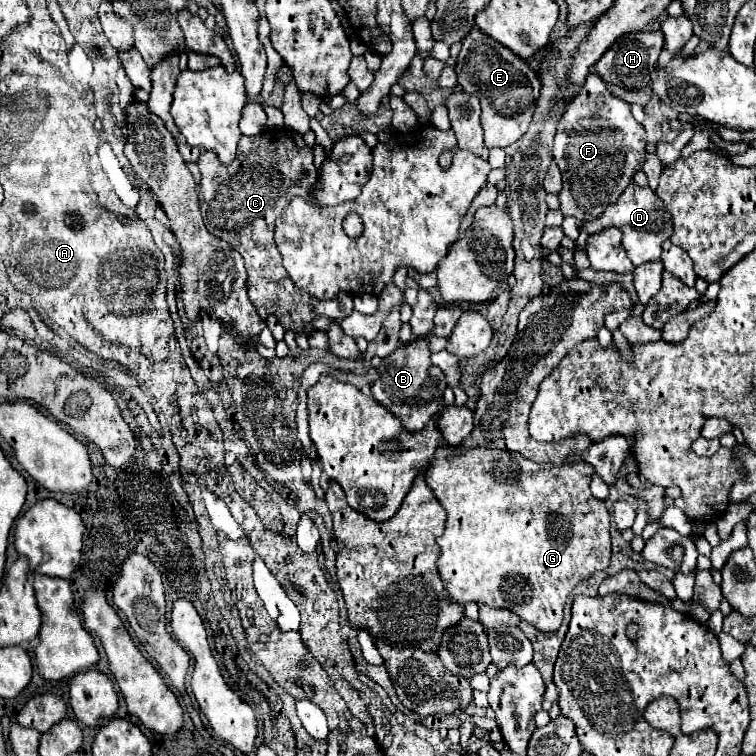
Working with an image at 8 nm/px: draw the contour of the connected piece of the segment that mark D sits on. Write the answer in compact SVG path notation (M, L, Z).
M635 183L631 187L627 187L617 202L610 205L597 221L583 223L583 229L587 233L593 233L593 231L607 229L611 225L615 225L623 231L623 247L625 247L629 259L633 261L633 265L641 265L647 261L661 261L661 243L673 235L671 213L666 211L664 203L649 187L639 187Z

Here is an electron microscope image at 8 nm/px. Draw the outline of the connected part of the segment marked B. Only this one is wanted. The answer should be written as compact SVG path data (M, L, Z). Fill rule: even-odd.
M417 339L413 343L401 343L397 351L383 359L377 373L379 379L371 385L373 399L387 407L409 433L417 433L425 429L425 425L441 411L443 407L443 391L447 387L445 373L431 363L431 351L427 349L427 339Z

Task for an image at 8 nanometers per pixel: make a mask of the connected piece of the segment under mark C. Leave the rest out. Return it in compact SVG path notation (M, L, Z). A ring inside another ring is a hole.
M267 129L255 139L243 137L237 147L237 157L229 167L223 167L211 151L203 151L197 165L201 171L197 193L203 223L213 237L225 237L231 247L243 255L249 275L249 299L253 301L257 315L261 319L275 315L285 329L293 329L295 333L303 327L303 323L311 323L317 315L343 321L353 311L353 297L341 293L341 301L321 301L295 287L281 265L281 255L273 241L273 223L291 197L300 196L309 204L320 207L312 196L317 180L313 151L305 145L303 137L289 129Z

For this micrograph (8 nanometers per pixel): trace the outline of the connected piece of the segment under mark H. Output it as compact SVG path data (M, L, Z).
M647 31L647 33L637 33L637 35L623 35L623 39L615 41L611 45L611 51L595 63L597 75L611 85L619 85L623 89L643 89L651 83L651 71L655 69L655 61L663 49L663 33L661 31Z

